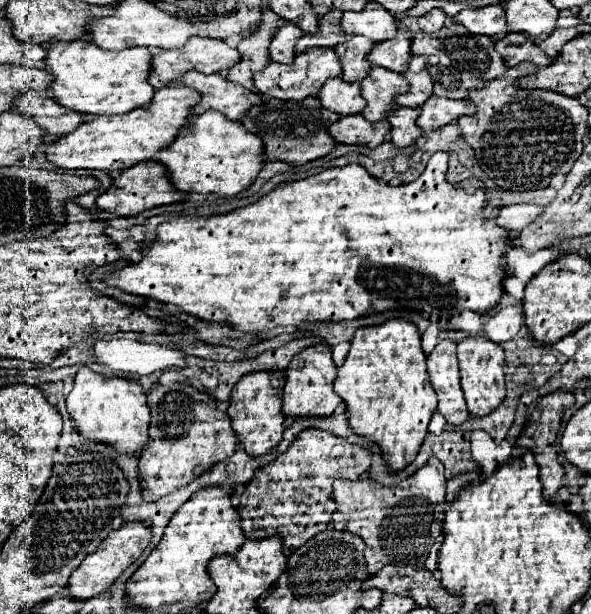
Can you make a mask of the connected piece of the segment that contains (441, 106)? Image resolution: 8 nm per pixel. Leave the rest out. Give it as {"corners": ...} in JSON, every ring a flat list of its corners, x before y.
{"corners":[[438,96,428,98,428,102,424,102,424,106,420,110,422,112,420,112,416,124,426,134,446,126,448,122,456,120,458,116,476,112,476,108,474,108,474,104,470,104,470,100,452,100,452,98,438,98]]}

